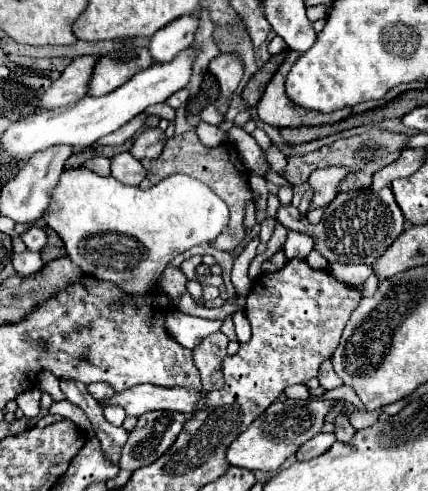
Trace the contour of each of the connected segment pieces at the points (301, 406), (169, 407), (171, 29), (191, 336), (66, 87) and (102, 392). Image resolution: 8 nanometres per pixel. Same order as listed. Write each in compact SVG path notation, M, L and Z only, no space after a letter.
M276 401L272 403L252 425L242 431L226 451L226 461L244 469L260 469L260 471L276 471L288 457L292 457L302 443L320 433L324 417L332 409L332 401Z
M136 385L136 389L128 389L124 393L116 393L106 405L120 405L128 415L144 415L148 411L178 411L192 413L196 403L204 397L204 391L196 389L164 389L158 385Z
M184 15L176 21L170 21L166 27L162 27L158 33L152 35L148 47L152 59L156 63L168 63L170 59L174 59L180 49L192 45L198 27L200 27L200 19L196 15Z
M172 311L166 317L166 329L170 337L174 337L180 345L194 349L204 337L210 333L220 331L224 319L202 319L202 317L192 317L180 311Z
M84 55L74 59L64 69L60 79L56 79L52 87L40 95L40 109L56 109L82 99L88 93L92 69L96 67L98 59L98 55Z
M92 383L88 385L88 393L98 401L106 401L108 397L112 397L114 389L110 389L110 385L104 385L104 383Z

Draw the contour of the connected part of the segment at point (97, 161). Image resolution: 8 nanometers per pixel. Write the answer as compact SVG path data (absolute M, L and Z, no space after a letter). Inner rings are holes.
M94 157L94 159L88 159L84 165L88 169L92 169L94 173L102 175L102 177L108 177L110 175L110 159L108 157Z

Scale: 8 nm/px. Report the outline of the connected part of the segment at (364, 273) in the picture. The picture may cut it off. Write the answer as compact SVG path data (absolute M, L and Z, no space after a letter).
M330 263L328 265L328 271L338 279L338 281L344 281L348 285L362 285L370 273L372 273L372 267L370 265L354 265L354 263L348 263L348 265L342 265L342 263Z

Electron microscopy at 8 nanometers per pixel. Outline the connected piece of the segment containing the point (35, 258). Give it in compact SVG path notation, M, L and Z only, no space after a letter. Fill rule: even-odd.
M28 249L22 251L22 253L14 253L12 255L12 265L14 265L14 269L16 269L18 275L28 275L28 273L44 267L40 255L38 253L32 253Z

